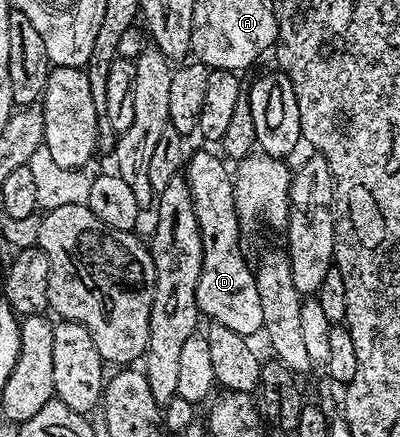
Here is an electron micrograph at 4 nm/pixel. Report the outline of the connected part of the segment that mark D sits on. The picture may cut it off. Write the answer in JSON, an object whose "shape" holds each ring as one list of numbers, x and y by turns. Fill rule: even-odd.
{"shape":[[192,151,185,165,187,185,193,198,197,222,201,226,203,243,203,265,201,278,197,282,197,306,210,323,227,326,237,334,251,338,254,332,263,332,261,297,257,294,256,273,252,265,251,268,247,265,243,257,243,244,239,241,241,229,235,205,233,172,216,156,211,152]]}

